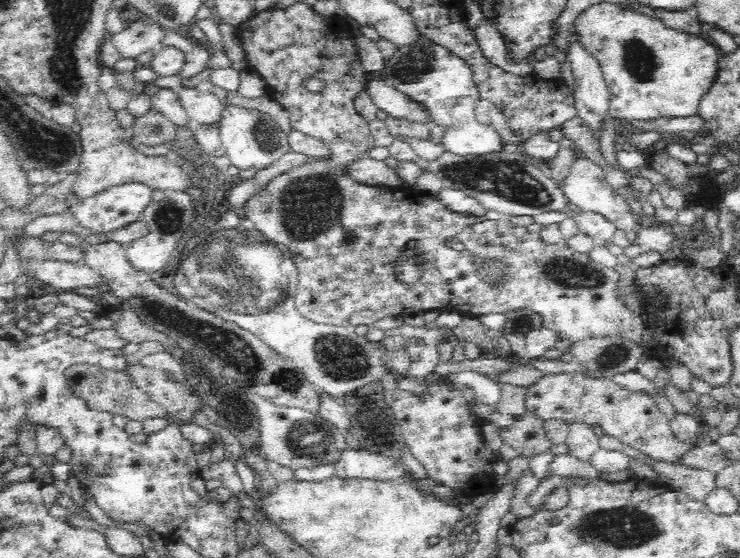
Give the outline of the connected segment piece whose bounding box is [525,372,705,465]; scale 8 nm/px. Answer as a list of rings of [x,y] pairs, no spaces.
[[[580,372],[546,374],[528,387],[525,403],[527,411],[542,420],[557,418],[568,421],[568,424],[581,422],[600,426],[605,434],[619,439],[643,455],[670,464],[682,465],[682,458],[705,442],[702,432],[698,432],[694,442],[683,442],[672,433],[669,420],[656,406],[654,397],[642,391],[630,391],[610,378],[597,379]]]

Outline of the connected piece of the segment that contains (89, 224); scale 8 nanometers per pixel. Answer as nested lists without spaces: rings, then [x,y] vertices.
[[[141,182],[120,183],[118,186],[108,187],[99,193],[84,199],[80,204],[76,204],[70,198],[68,211],[79,217],[78,223],[84,230],[90,230],[92,234],[101,235],[116,232],[120,228],[126,228],[128,224],[142,220],[144,209],[152,200],[153,188]]]

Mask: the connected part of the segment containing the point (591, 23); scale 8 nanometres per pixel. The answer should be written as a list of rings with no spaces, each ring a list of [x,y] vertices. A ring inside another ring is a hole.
[[[594,1],[594,4],[576,18],[574,25],[584,47],[600,61],[610,89],[610,114],[618,122],[654,120],[661,116],[688,118],[699,111],[700,102],[718,78],[718,48],[696,35],[668,28],[662,21],[650,18],[636,10],[624,10],[616,4]]]

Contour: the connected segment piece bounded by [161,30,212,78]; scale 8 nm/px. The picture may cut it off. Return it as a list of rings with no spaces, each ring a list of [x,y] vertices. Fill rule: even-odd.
[[[166,30],[164,40],[162,40],[161,46],[172,45],[182,51],[185,54],[184,66],[182,70],[178,72],[180,78],[190,78],[202,72],[204,68],[208,66],[210,56],[210,50],[204,43],[195,41],[192,37],[182,37],[174,31]]]

